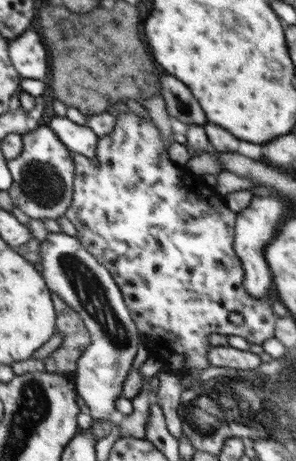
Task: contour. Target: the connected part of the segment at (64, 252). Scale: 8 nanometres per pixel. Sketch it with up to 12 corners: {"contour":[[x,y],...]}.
{"contour":[[48,232],[42,277],[90,345],[73,374],[110,420],[143,351],[108,269],[77,237]]}

